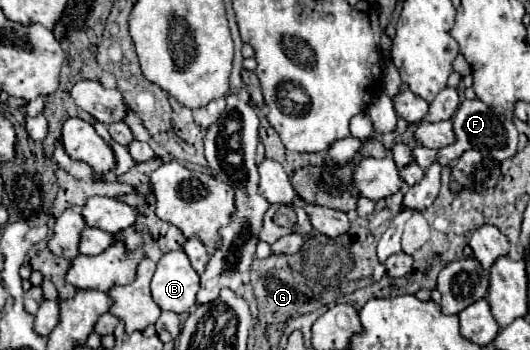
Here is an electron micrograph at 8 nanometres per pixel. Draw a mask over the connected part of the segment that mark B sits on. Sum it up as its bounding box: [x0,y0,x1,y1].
[151,250,199,314]

